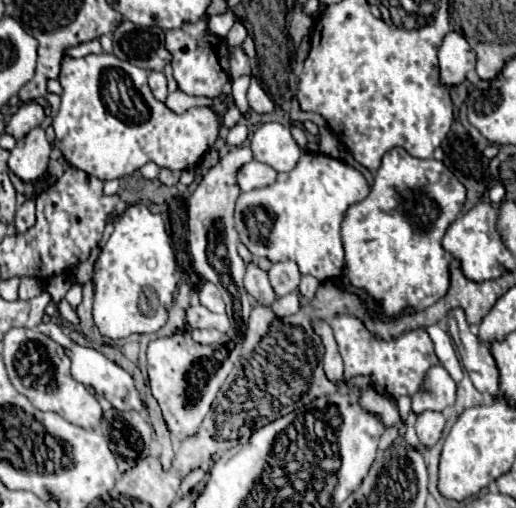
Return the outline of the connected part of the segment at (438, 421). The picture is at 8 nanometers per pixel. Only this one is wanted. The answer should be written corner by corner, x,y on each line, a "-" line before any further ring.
426,410
422,414
418,414
418,420
416,420
416,434
418,434
418,440
424,444
424,446
434,446
444,430
444,416
440,412
434,412
434,410

